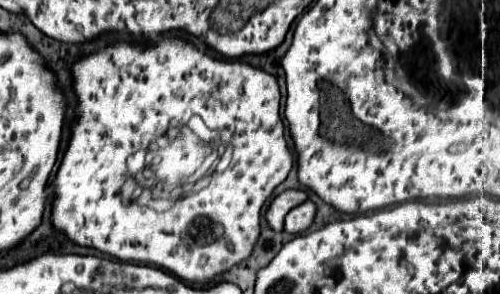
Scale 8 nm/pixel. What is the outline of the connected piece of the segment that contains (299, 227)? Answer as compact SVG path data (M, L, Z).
M308 199L304 201L302 205L294 207L288 215L286 215L286 223L284 223L284 231L286 233L292 233L292 235L298 235L302 231L306 231L312 221L316 217L316 205Z

